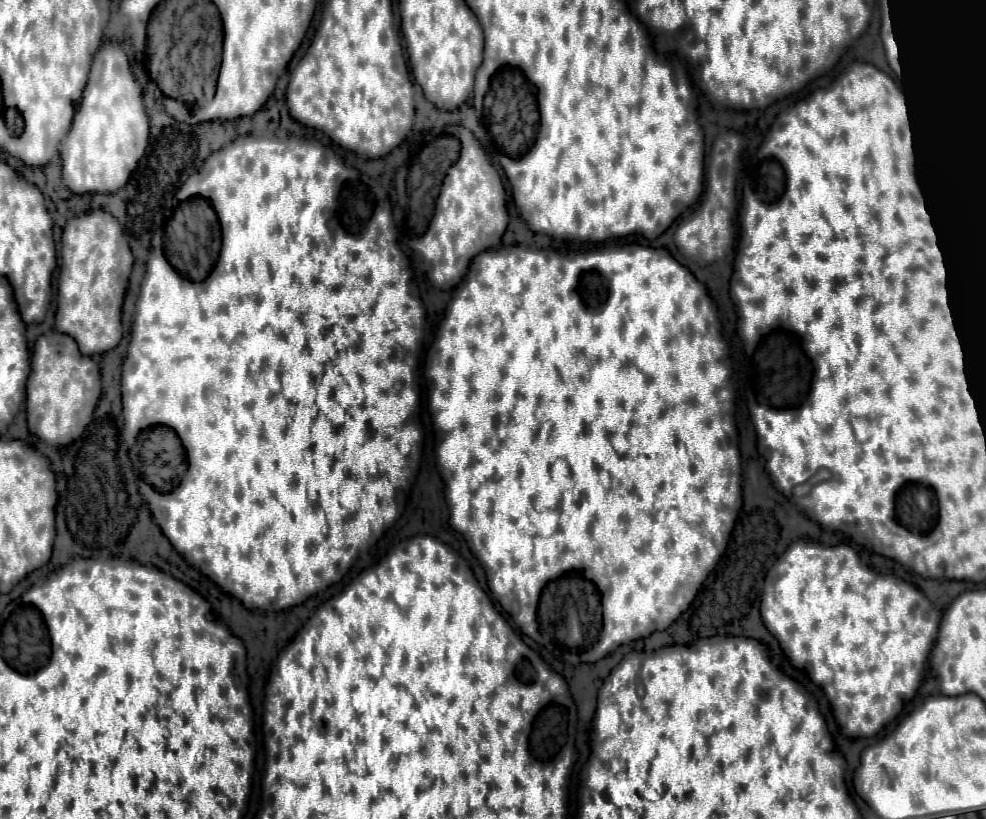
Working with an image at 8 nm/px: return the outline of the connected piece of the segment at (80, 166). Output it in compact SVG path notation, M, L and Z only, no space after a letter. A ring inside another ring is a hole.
M108 43L96 55L74 123L66 133L60 159L62 183L70 193L114 193L122 189L148 143L148 117L142 105L142 89L130 71L128 57L120 45Z

